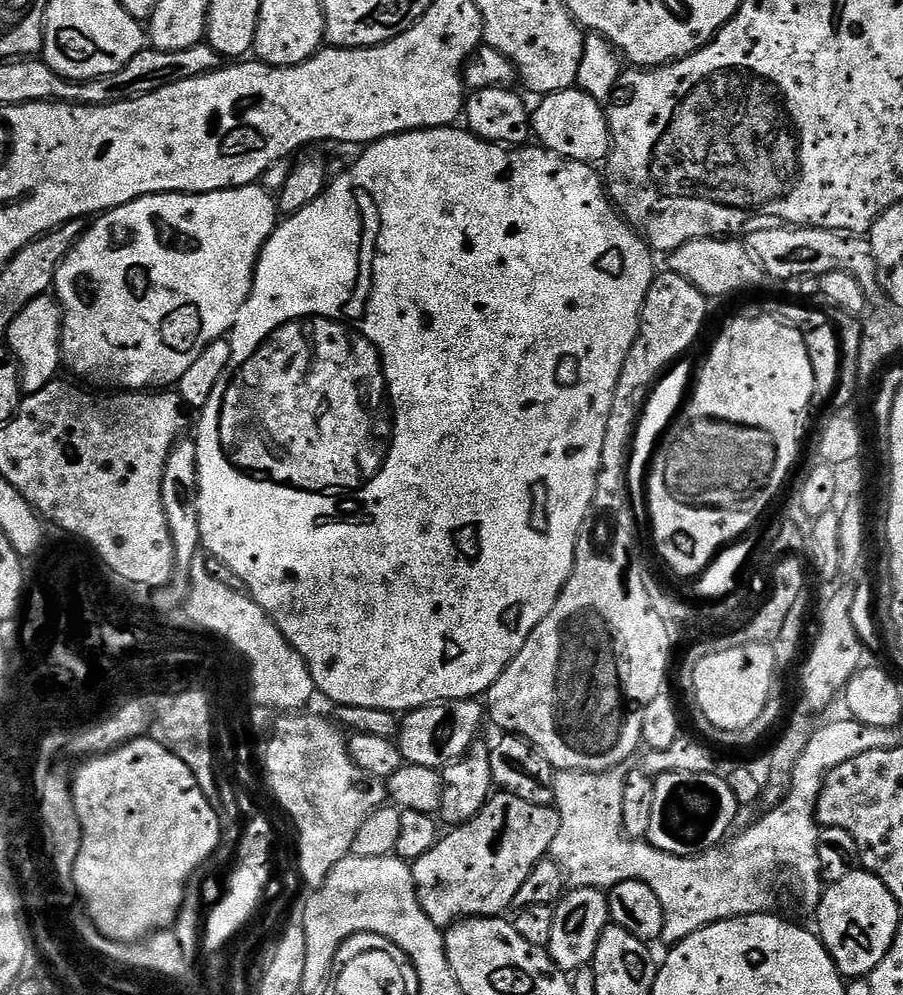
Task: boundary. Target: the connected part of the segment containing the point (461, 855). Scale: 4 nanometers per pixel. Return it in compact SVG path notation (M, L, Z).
M497 791L485 802L478 815L465 824L455 825L456 836L441 835L436 845L426 854L422 854L422 858L411 861L416 897L420 900L426 918L430 918L430 922L444 930L457 920L465 918L503 917L507 913L504 911L516 904L518 890L522 890L522 882L530 878L530 870L534 870L536 863L551 853L554 838L558 838L559 825L560 813L552 804L522 802L522 798L514 794Z

